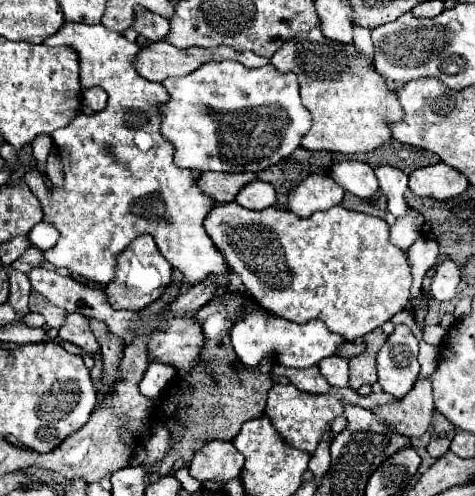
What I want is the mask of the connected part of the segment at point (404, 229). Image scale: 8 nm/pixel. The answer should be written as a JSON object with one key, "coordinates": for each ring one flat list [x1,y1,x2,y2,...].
{"coordinates":[[413,208,407,210,405,216,397,218,397,222,391,226,391,244,399,246,401,250,407,250,417,238,419,238,419,230,423,226,421,214]]}

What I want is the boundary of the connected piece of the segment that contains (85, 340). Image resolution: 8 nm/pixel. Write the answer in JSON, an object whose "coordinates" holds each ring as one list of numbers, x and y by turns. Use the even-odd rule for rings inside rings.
{"coordinates":[[71,312,65,318,65,324,59,328,59,338,79,346,85,352,99,352,99,344,89,328,89,320,83,314]]}

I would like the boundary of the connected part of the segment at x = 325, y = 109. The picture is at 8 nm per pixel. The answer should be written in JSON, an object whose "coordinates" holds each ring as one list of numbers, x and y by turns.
{"coordinates":[[319,28,301,32,293,40,285,42,283,48,273,54,271,64,281,72,297,74,299,78,303,106,313,116,313,126,301,140,301,146,307,150,343,154,371,152,391,138,387,122,397,122,403,116,395,92,385,88,385,82,377,76,373,64,359,56,353,44,341,46,335,42,333,46]]}

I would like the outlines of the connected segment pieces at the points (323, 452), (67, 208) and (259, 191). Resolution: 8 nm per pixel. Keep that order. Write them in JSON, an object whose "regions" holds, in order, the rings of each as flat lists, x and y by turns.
{"regions":[[[327,432,323,436,323,440,321,440,317,452,315,452,315,456,311,456,311,460,309,460,309,470,313,470,313,474,317,478,321,478,327,472,329,462,331,462,331,456,329,456,329,440,331,440,331,432]],[[63,22,63,26,43,40,47,46,69,46,79,54,80,84,82,90,93,86,101,86,109,100,107,108,85,116,77,114,69,128,61,128,53,132,53,142,59,148,59,156,63,162,63,184,47,186,45,172,31,168,23,174,23,182,31,188,37,200,43,206,43,222,53,224,59,230,59,242,47,250,45,260,55,268,69,268,73,274,81,274,95,282,107,284,113,280,115,258,121,250,125,250,133,238,141,234,151,234,167,258,167,262,181,270,187,284,197,284,205,280,209,274,215,274,221,284,229,284,229,268,223,260,221,252,215,248,207,232,203,230,203,220,207,212,213,208,213,200,205,196,197,188,199,174,177,168,173,164,173,146,159,132,159,106,165,104,167,92,163,84,149,82,137,74,133,68,133,58,139,52,137,44,131,44,125,36,107,30,103,24,79,24,79,22]],[[253,180,251,184,245,184,239,190,239,194,235,196,235,202,245,206,247,210,263,210,265,206,273,206,277,202,277,196,271,184]]]}

